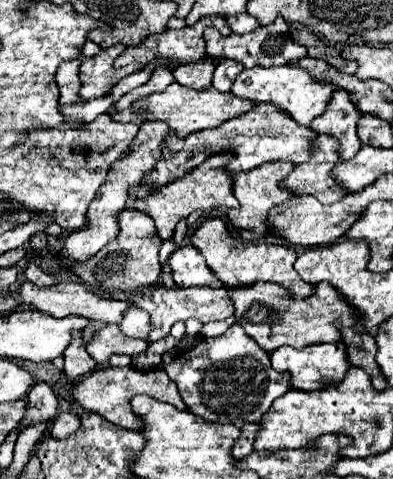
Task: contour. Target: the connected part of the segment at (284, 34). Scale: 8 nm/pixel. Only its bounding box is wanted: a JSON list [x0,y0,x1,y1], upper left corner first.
[203,16,305,68]

